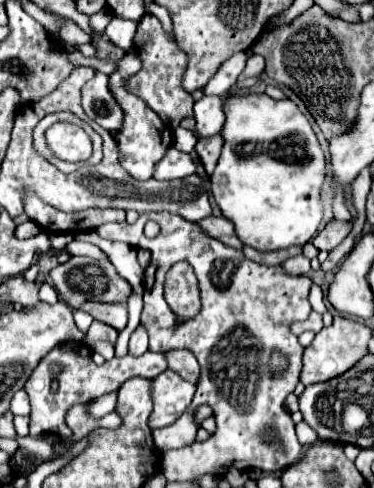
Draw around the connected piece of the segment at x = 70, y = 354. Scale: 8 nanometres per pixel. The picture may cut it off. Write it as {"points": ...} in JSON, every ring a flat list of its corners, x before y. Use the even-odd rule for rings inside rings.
{"points":[[64,342,56,348,52,348,36,366,36,370,32,372,32,376,28,378,24,390,30,396,30,406,32,406,32,414,30,414,30,436,38,436,38,434,58,434,60,436,60,444,54,448,54,460,62,458,62,448,66,450,72,444,72,430,66,426,64,422,64,414,72,404,80,404,80,402,92,402,102,394,108,394,112,390,118,390,126,380,142,376,142,378,154,378,160,372,164,372,166,360,162,354,156,352,146,352,138,358,132,356,124,356,124,358,114,358,110,362,104,362,102,366,96,366,92,360,92,350,84,344,84,342],[52,364,60,364,62,370,58,374,52,372],[52,380,58,380,58,392,52,394,50,392,50,384]]}

